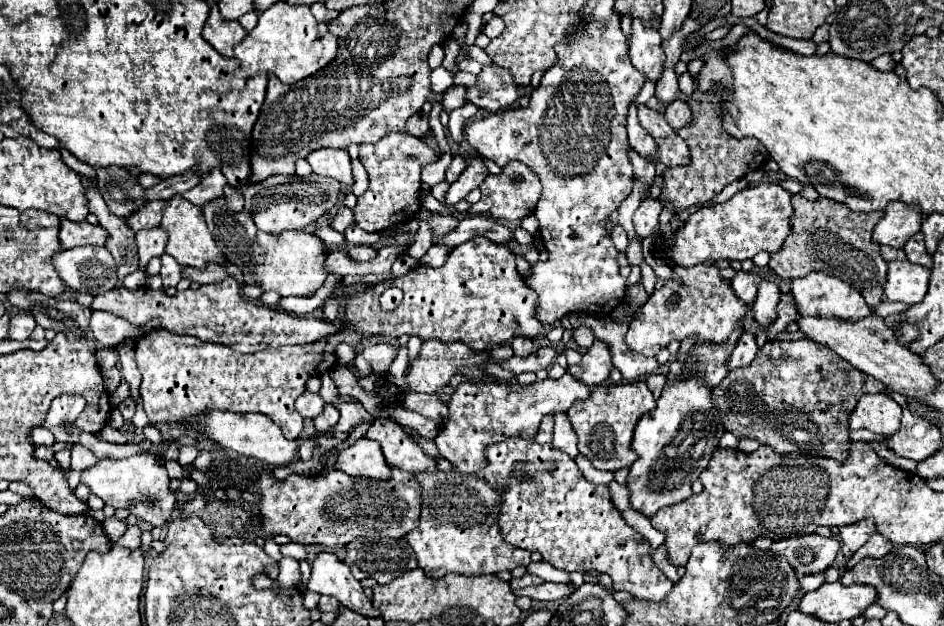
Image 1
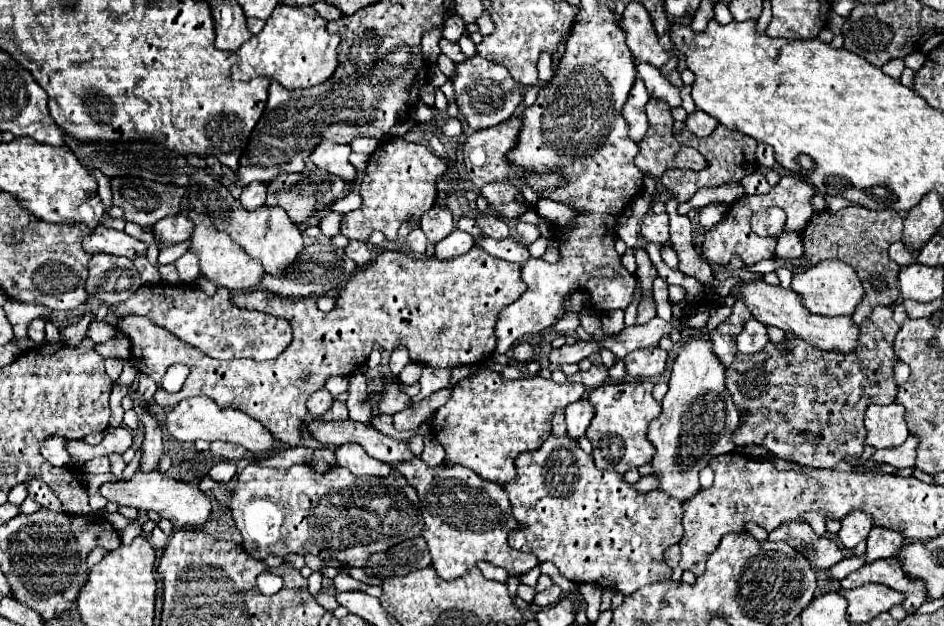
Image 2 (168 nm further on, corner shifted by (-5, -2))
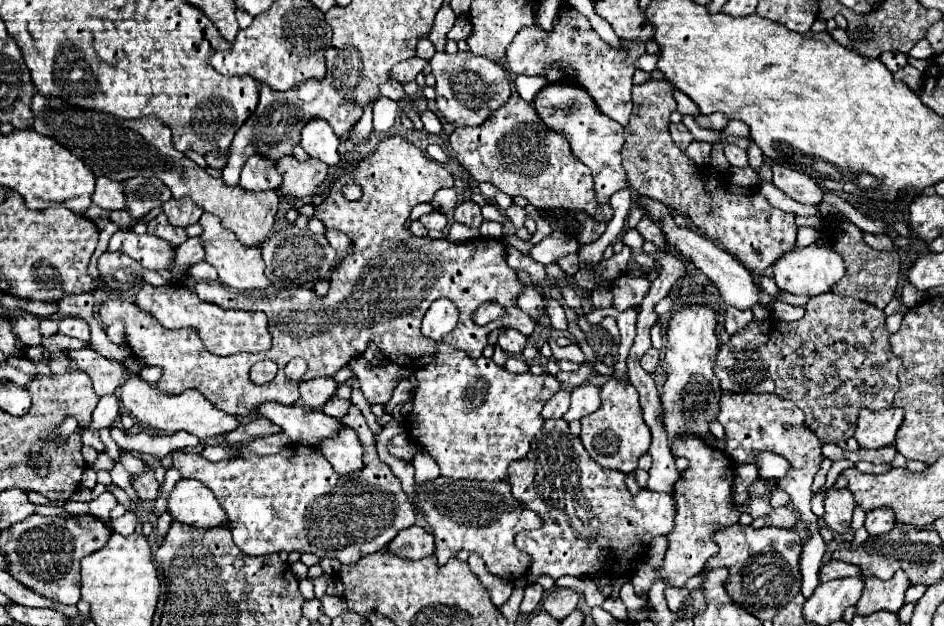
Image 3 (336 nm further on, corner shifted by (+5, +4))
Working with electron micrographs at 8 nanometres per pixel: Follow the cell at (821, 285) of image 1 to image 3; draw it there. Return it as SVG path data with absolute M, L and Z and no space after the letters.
M808 246L808 248L794 248L792 252L786 252L780 260L774 262L774 280L780 290L798 294L798 296L818 296L824 292L830 292L836 282L846 274L844 260L838 256L838 252L832 250L832 246Z

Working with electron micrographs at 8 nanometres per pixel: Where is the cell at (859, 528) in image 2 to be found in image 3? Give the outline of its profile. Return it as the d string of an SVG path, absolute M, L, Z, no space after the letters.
M830 488L828 496L824 500L824 508L826 508L824 522L832 532L838 532L838 534L850 532L852 512L856 508L852 492L848 492L846 488L842 488L842 490Z

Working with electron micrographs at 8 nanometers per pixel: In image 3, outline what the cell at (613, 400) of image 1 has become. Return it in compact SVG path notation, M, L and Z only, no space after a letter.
M612 376L600 388L602 406L582 418L582 444L588 454L604 468L614 468L620 472L632 472L638 466L638 458L648 452L650 446L650 432L642 418L642 408L638 402L638 392L628 380L620 380Z

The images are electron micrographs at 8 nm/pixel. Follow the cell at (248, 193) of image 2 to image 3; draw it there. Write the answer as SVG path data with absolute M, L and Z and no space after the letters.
M252 156L240 174L240 188L246 192L264 192L280 184L280 174L274 168L272 160Z

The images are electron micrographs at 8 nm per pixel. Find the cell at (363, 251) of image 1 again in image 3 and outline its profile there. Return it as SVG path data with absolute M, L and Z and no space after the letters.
M328 230L328 232L326 232L326 238L328 238L328 242L332 244L332 248L352 248L352 240L350 240L344 232Z

